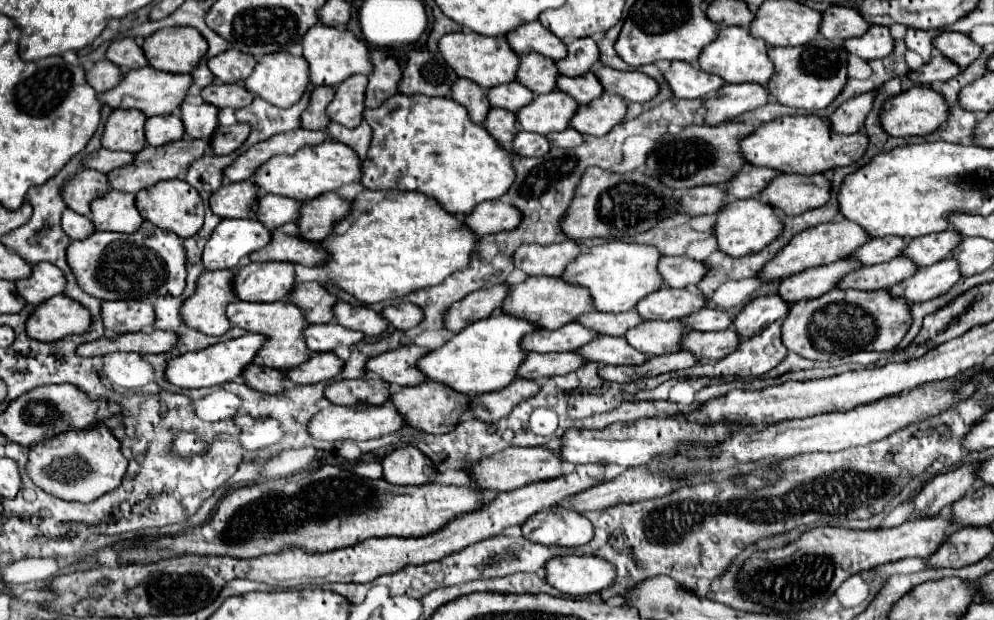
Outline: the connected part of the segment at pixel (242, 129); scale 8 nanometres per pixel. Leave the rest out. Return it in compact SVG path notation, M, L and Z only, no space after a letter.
M234 124L234 126L218 126L214 136L210 138L210 146L214 154L232 154L236 152L248 138L250 124Z

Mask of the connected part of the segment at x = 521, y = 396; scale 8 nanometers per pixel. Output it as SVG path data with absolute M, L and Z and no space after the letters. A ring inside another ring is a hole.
M516 378L510 386L502 390L494 390L490 394L480 394L472 398L472 410L476 418L484 422L496 422L504 416L510 414L510 410L520 404L522 400L536 396L540 390L540 384L534 380L524 380Z

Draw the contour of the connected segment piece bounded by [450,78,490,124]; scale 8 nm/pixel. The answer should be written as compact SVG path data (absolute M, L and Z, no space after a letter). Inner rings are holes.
M458 78L452 84L450 98L468 108L472 122L476 122L476 124L486 122L486 116L490 112L490 102L486 102L486 90L480 88L478 84L470 82L468 78Z

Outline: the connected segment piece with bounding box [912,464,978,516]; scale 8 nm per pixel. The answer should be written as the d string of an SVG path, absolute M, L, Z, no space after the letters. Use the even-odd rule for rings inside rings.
M972 464L972 466L960 466L952 472L946 472L946 474L938 474L934 476L928 484L924 484L924 488L912 498L912 504L914 504L914 516L936 516L940 514L944 508L948 508L950 504L954 504L958 498L962 498L966 494L966 490L970 490L970 486L974 484L974 468L978 464Z

